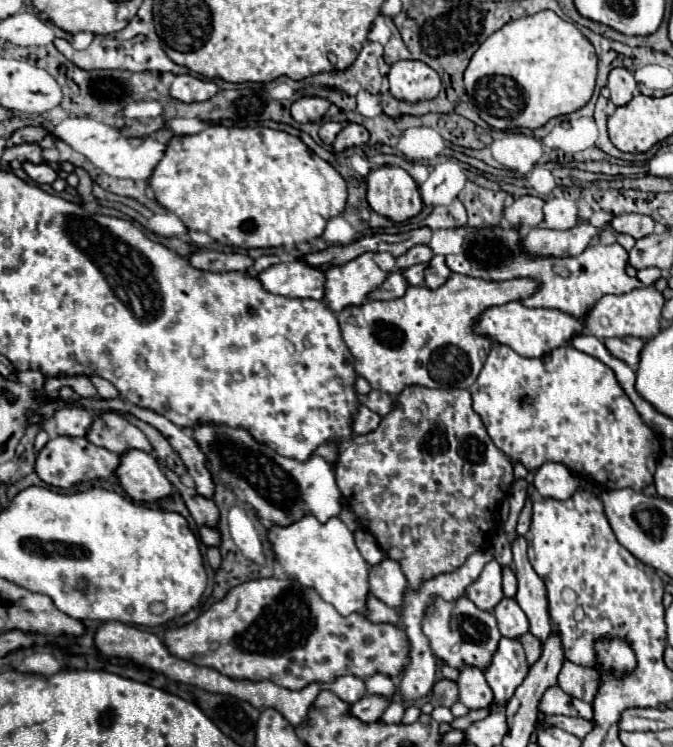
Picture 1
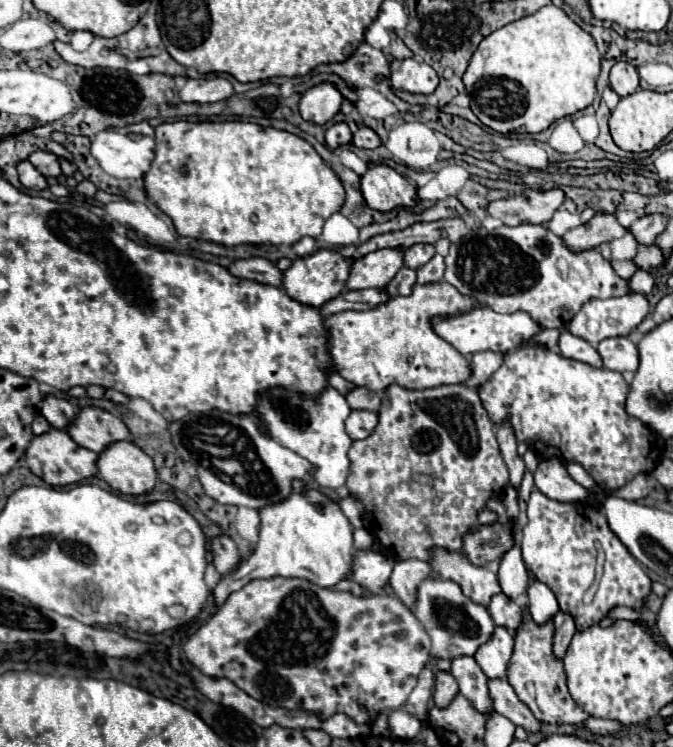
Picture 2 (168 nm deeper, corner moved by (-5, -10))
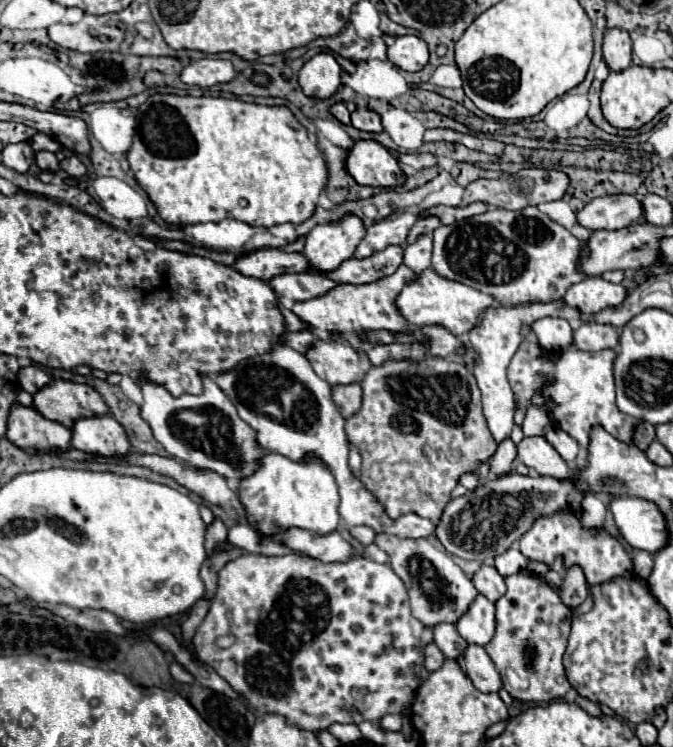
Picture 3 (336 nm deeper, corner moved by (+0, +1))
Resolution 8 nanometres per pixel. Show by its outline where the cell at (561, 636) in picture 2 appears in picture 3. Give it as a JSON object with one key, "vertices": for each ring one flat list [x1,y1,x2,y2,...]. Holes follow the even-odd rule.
{"vertices":[[571,565,565,571,565,579,563,579,561,587,559,587,559,593,561,593,561,599,565,601,565,605,569,605,573,609,587,599,589,585,587,585,585,573,583,573,583,569,579,565]]}

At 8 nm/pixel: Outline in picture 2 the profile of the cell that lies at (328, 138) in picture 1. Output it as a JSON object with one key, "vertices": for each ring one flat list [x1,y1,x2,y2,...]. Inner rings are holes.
{"vertices":[[344,122,334,124,334,126,330,126,330,128,326,130,326,144,328,144,328,148,332,148,332,150,348,144,350,140,352,140,352,132,350,132,348,124,344,124]]}

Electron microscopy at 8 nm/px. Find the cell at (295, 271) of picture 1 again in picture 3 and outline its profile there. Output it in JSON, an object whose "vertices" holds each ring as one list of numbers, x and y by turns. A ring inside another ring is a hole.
{"vertices":[[347,213,339,221,313,227,313,231,307,235,303,253,305,257,309,257,309,263,315,271,337,269,337,265,353,257,363,237,363,221,357,215]]}

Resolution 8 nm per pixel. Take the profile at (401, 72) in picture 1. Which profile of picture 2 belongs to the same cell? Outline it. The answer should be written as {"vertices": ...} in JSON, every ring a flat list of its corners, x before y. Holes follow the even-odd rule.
{"vertices":[[408,58,402,60,400,68,392,72,392,88,410,94,432,94,438,88,438,74,428,64]]}

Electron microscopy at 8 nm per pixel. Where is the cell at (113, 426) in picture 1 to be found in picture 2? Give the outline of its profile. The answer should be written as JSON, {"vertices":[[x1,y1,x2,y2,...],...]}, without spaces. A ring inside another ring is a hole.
{"vertices":[[82,408,76,416,76,422,70,424,68,434,76,444,96,454,104,452,114,442,132,438,126,424,102,408]]}

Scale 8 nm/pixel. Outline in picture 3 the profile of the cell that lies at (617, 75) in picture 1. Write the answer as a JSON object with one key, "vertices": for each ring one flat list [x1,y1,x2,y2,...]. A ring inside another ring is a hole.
{"vertices":[[617,27,605,31,603,59,611,71,621,71,631,65,631,37,627,31]]}

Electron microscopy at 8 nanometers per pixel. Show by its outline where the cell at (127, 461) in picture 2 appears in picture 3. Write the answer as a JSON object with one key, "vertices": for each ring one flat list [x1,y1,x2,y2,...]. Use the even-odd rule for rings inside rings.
{"vertices":[[111,415,81,417,71,425,71,447,85,453,101,453,111,457,113,453,127,453,131,449,125,429]]}

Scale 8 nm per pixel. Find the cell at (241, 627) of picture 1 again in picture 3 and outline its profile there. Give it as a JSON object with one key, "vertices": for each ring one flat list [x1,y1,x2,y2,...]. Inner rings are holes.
{"vertices":[[243,553,237,559,227,561,225,567,217,573,217,577,219,577,217,595,215,595,215,599,207,611,205,621,201,623,201,627,195,633,193,643,197,647,199,659,205,665,213,667,247,701,247,707,253,713,277,713,277,715,287,717,289,725,295,725,295,727,305,729,305,731,321,731,333,723,355,723,355,725,359,725,361,721,373,723,373,721,377,721,389,713,403,715,411,707,411,701,413,701,415,691,419,689,419,681,421,681,419,669,423,667,423,647,421,647,423,623,413,617,407,589,405,589,403,581,393,573,391,565,371,561,363,555,355,555,343,563,323,563,323,561,317,561,313,557,303,557,303,555,295,555,295,553,283,555,283,557],[229,633,233,633,237,637,237,641,227,649,219,647,215,643,217,637,229,635]]}

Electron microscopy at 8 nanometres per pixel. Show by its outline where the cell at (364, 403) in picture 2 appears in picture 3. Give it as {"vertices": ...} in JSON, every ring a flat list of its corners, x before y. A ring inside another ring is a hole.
{"vertices":[[315,339,313,345,305,351,305,357,311,363,313,371,329,385,347,385,361,381,365,375,365,371,361,371,357,365,357,351,339,339]]}

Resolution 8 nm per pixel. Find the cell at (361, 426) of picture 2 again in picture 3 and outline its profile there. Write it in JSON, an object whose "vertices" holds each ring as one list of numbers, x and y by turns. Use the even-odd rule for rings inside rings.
{"vertices":[[349,383,349,385,333,385,331,387,333,401,339,409,339,413,349,419,357,409,361,407,361,385,359,383]]}

